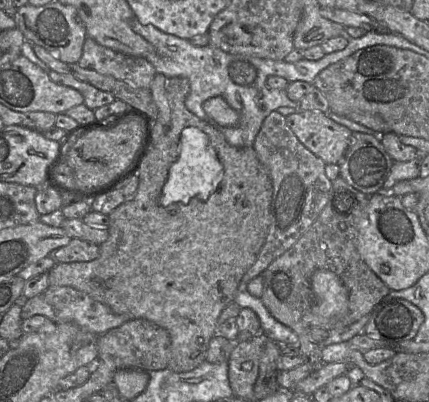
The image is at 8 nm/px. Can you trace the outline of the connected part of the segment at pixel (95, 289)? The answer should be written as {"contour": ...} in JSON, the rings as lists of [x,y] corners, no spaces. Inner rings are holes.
{"contour":[[[166,77],[165,89],[168,93],[168,100],[171,108],[172,124],[168,131],[165,133],[165,127],[159,120],[155,123],[154,129],[152,129],[152,142],[149,150],[143,159],[140,168],[137,173],[138,177],[138,189],[129,201],[121,204],[115,208],[109,216],[109,237],[108,239],[99,245],[100,255],[98,258],[89,262],[72,262],[72,263],[56,263],[54,267],[48,272],[48,279],[50,286],[68,286],[79,291],[88,294],[93,299],[105,304],[114,313],[120,315],[127,315],[131,319],[144,319],[154,323],[155,325],[164,328],[168,331],[171,338],[171,351],[170,351],[170,364],[169,369],[174,372],[182,373],[188,372],[197,368],[201,363],[206,361],[207,351],[211,339],[217,333],[218,319],[223,309],[230,303],[235,301],[240,283],[243,276],[255,263],[268,234],[270,226],[270,209],[273,194],[272,181],[267,169],[263,166],[257,157],[256,152],[252,147],[235,147],[227,142],[221,132],[215,129],[210,124],[202,121],[197,116],[192,114],[185,106],[185,99],[189,93],[190,86],[186,78],[183,77]],[[187,127],[195,127],[204,133],[210,140],[211,146],[217,153],[217,157],[224,168],[224,176],[219,184],[217,190],[206,200],[192,199],[189,202],[179,202],[170,204],[167,207],[163,207],[159,204],[159,198],[162,189],[167,181],[168,173],[171,165],[177,160],[180,150],[180,137],[183,129]]]}

